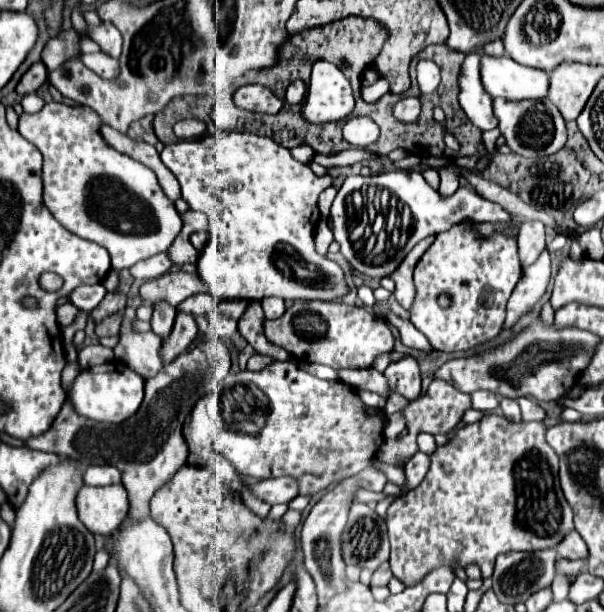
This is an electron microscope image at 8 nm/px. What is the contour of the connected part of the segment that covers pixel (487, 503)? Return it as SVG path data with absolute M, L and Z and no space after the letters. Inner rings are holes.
M484 414L480 422L464 424L454 430L448 444L438 446L430 454L430 470L422 484L394 500L386 512L390 536L392 574L404 584L414 586L426 574L440 566L466 568L478 564L482 576L492 576L498 554L514 550L544 550L558 544L558 538L570 530L572 510L564 500L558 482L558 456L544 440L546 426L542 422L506 422L498 414Z

